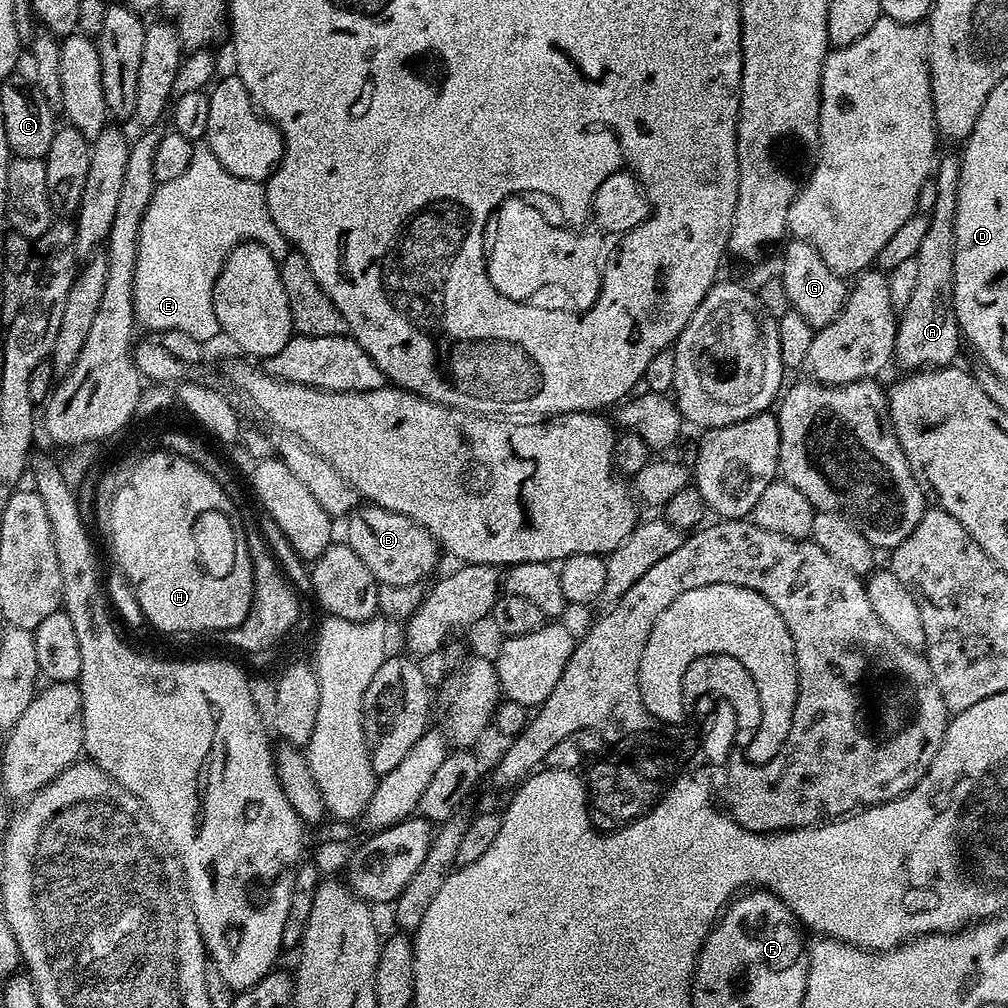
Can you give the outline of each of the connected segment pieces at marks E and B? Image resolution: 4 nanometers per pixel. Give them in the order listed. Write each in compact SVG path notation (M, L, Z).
M197 143L190 166L179 178L157 184L146 214L142 214L132 291L137 325L149 328L152 334L182 330L202 342L218 336L212 291L224 259L245 242L260 244L277 262L290 250L288 239L270 218L265 185L259 180L234 178L214 158L207 143Z
M364 502L348 513L346 523L348 523L344 528L345 534L348 535L345 536L346 543L352 547L354 554L358 554L358 558L362 558L362 562L366 562L366 570L370 570L370 574L374 574L376 583L379 585L390 587L419 585L435 570L436 563L439 562L440 556L442 557L442 549L430 534L430 530L418 526L418 522L414 522L394 510L386 510L377 504Z

